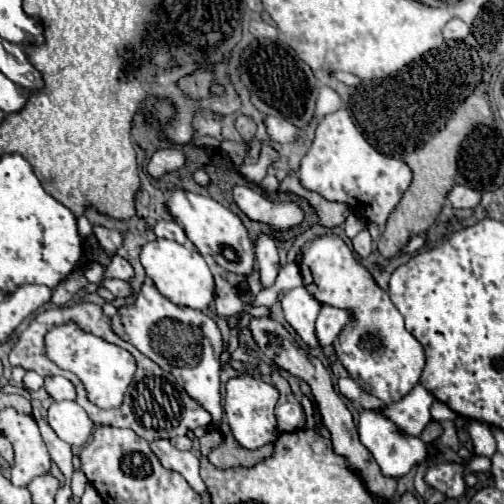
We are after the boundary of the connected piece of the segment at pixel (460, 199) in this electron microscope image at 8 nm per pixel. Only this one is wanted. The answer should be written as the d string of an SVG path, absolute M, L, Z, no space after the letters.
M454 186L448 192L448 202L454 208L476 208L480 202L480 192L468 188L468 186Z

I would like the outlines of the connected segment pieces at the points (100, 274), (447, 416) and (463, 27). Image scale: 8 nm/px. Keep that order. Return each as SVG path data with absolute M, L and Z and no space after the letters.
M90 262L86 268L84 268L84 276L90 284L96 284L100 280L104 280L104 266L100 266L98 262Z
M434 402L434 404L432 404L432 418L434 418L435 421L440 422L446 420L454 421L458 418L458 414L452 412L446 404L442 404L442 402Z
M452 18L452 20L444 26L444 36L446 36L446 38L462 40L462 38L466 38L466 36L468 36L468 32L470 32L468 24L466 24L466 22L462 22L462 20L458 20L458 18Z

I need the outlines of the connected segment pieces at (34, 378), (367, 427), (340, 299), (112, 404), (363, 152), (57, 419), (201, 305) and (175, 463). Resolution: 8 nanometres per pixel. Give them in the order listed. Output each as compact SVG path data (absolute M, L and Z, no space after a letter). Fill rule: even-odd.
M26 372L26 376L24 376L24 386L26 386L26 390L36 392L36 390L42 388L42 384L44 384L44 378L42 378L42 376L38 376L36 372Z
M364 410L362 412L358 434L360 434L360 442L370 450L370 454L378 462L382 476L400 480L402 476L406 476L410 472L410 468L414 464L418 464L418 462L422 462L426 458L426 444L420 438L406 434L392 420L386 420L378 412L372 412L372 410Z
M338 234L310 238L302 246L300 254L302 278L310 294L322 304L348 310L352 316L352 328L344 328L334 340L336 356L348 370L350 378L356 380L366 394L384 404L400 400L420 380L424 370L424 350L420 342L404 328L404 318L392 304L388 292L376 284L372 272ZM306 266L312 276L312 282L308 280L308 284Z
M66 324L50 330L46 334L46 350L48 350L48 358L54 364L74 372L84 382L88 396L94 404L98 404L100 408L116 408L122 404L122 396L128 390L136 372L136 362L130 352L98 336L82 332L76 324Z
M344 108L318 118L312 146L302 158L298 174L306 188L322 194L326 200L350 204L356 214L380 226L386 224L390 212L396 208L412 180L408 164L400 158L376 152L358 132Z
M72 400L52 402L48 408L48 424L56 436L70 446L84 446L94 430L94 422L88 418L84 408Z
M154 240L142 248L140 254L146 274L152 278L158 292L178 306L206 310L214 302L214 278L200 252L188 250L174 240Z
M154 440L150 444L150 448L154 450L154 454L158 456L158 460L162 462L164 468L168 470L174 470L178 474L184 476L184 480L198 492L198 494L204 494L206 492L206 486L200 478L200 464L198 464L198 458L192 454L192 452L182 452L178 448L174 448L168 440Z

